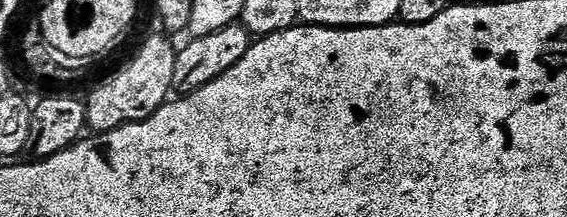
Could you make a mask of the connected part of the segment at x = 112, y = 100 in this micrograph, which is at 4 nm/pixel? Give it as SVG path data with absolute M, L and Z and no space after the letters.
M163 34L152 35L140 47L133 63L116 71L105 83L100 83L86 96L88 122L92 127L101 127L104 133L120 128L127 123L140 123L152 118L160 107L169 102L172 83L176 78L176 57L178 51L173 40Z

